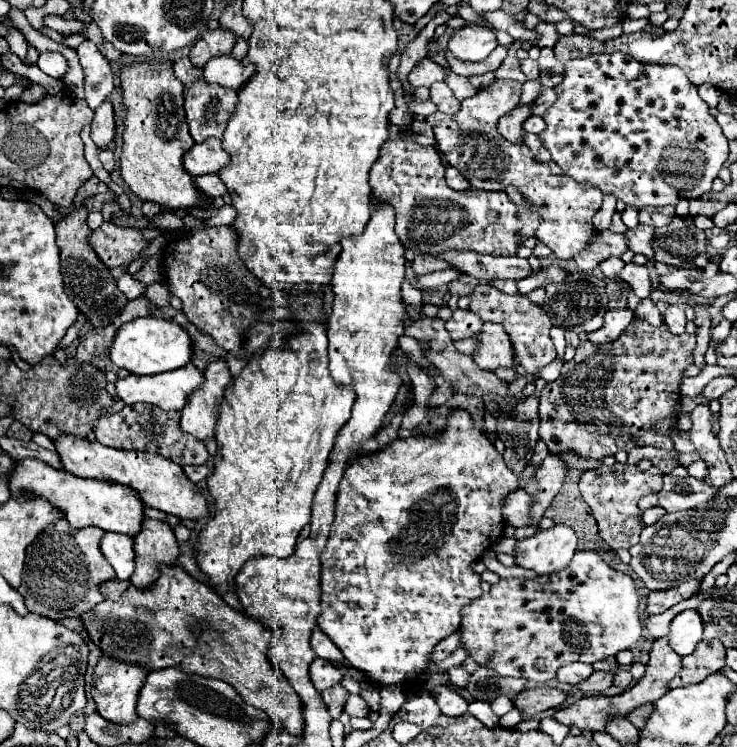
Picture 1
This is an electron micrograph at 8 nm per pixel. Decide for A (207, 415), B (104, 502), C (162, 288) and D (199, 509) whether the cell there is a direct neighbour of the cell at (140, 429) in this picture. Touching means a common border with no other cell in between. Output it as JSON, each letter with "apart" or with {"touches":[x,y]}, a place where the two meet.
{"A":{"touches":[187,432]},"B":"apart","C":"apart","D":{"touches":[140,450]}}

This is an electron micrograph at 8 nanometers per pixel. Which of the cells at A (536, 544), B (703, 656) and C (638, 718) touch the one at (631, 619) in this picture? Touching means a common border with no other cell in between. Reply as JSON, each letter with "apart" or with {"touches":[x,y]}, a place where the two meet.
{"A":{"touches":[562,569]},"B":"apart","C":"apart"}

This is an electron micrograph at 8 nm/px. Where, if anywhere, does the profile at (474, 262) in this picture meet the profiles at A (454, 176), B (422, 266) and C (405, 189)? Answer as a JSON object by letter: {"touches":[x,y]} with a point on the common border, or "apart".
{"A":"apart","B":{"touches":[444,260]},"C":{"touches":[478,252]}}

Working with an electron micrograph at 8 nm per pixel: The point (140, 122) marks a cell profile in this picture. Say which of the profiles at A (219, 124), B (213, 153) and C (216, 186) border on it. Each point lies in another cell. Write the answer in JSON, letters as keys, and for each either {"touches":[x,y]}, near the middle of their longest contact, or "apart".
{"A":{"touches":[185,116]},"B":{"touches":[183,162]},"C":{"touches":[200,189]}}

